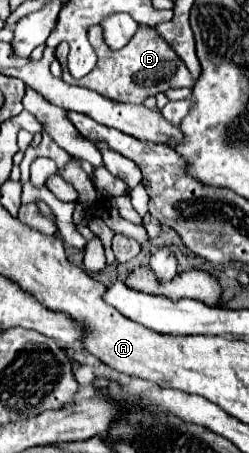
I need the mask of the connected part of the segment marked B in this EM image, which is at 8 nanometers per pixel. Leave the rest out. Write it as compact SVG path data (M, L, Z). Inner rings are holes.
M145 25L139 27L137 33L133 35L133 39L121 51L109 51L109 47L105 47L105 39L101 35L101 29L89 29L89 43L93 45L93 49L97 53L97 65L83 79L71 77L71 73L67 69L69 45L61 43L55 49L55 57L59 59L61 67L65 69L63 81L67 81L71 85L81 85L81 87L93 89L109 99L115 99L115 101L137 103L137 105L143 103L147 97L157 95L161 91L177 89L177 87L193 87L193 83L195 83L193 77L189 75L189 69L185 67L185 63L181 63L177 53L173 53L173 49L155 33L153 27L145 27ZM135 77L137 77L137 83L135 83Z

